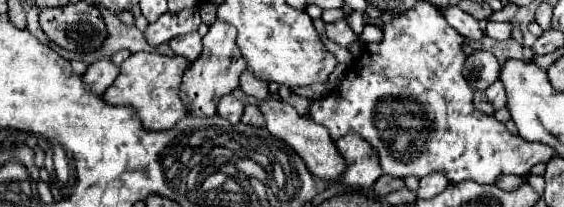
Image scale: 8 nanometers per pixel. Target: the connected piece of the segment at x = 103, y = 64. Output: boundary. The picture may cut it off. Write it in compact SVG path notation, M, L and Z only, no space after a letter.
M98 59L94 61L88 71L84 73L84 85L86 89L102 95L118 77L118 67L112 59Z

